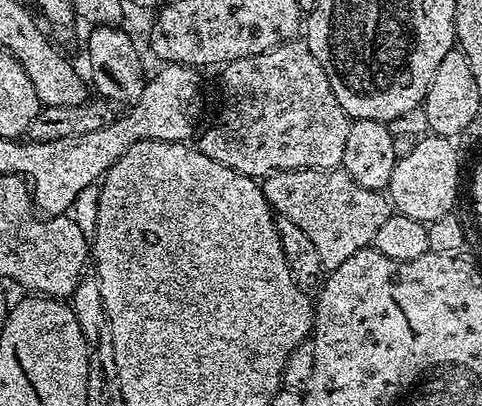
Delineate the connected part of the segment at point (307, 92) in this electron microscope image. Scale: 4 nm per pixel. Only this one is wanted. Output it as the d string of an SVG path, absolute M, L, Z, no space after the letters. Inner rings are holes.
M307 42L283 43L281 47L276 47L273 51L258 53L254 57L242 57L233 63L225 63L220 73L220 112L217 113L216 120L205 131L203 128L198 135L198 140L200 139L198 150L206 157L210 157L210 161L218 161L218 165L226 165L257 181L273 175L275 171L330 171L341 166L350 120L342 109L342 105L338 105L338 97L334 97L334 89L330 89L330 81L326 81L326 73L322 69L322 65L318 65L314 53L310 53Z

